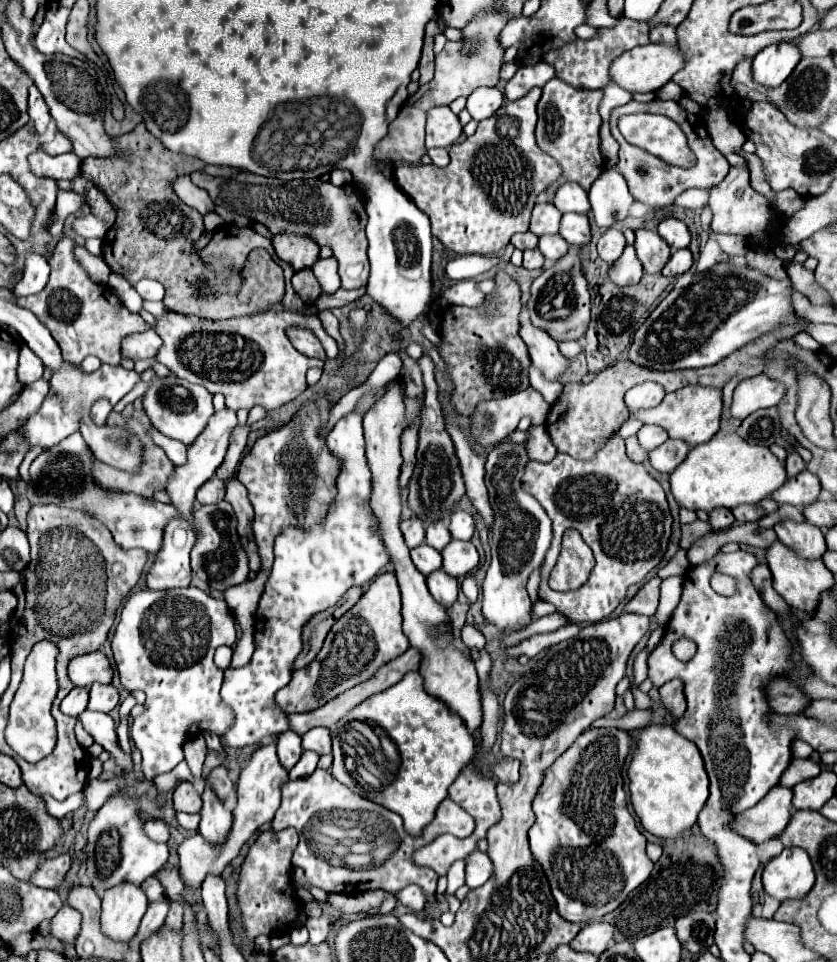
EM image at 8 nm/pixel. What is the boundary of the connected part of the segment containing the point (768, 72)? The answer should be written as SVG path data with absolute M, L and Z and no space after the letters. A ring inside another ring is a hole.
M792 41L772 43L754 57L752 75L758 83L766 87L778 87L794 71L800 59L802 55L796 43Z

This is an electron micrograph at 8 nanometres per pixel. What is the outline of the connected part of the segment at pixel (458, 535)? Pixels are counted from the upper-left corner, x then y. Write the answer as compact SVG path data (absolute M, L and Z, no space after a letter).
M456 509L450 515L450 533L454 539L468 541L474 535L474 529L476 529L476 521L474 521L472 513L468 513L464 509Z

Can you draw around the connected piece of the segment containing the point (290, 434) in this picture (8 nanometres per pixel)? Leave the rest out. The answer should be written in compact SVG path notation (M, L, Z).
M326 397L314 401L312 407L302 407L288 425L260 437L250 453L240 461L236 477L248 489L248 497L254 505L256 515L252 529L260 549L262 569L272 567L272 545L282 527L308 527L322 521L336 497L336 477L340 473L340 465L330 455L326 441L318 437L318 429L326 421L328 411L330 401Z

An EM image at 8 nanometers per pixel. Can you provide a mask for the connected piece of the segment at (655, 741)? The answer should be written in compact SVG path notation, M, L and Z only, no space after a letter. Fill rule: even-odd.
M650 725L638 737L638 749L628 767L630 799L642 827L662 839L682 837L692 829L708 799L708 775L700 751L680 737L672 725Z

